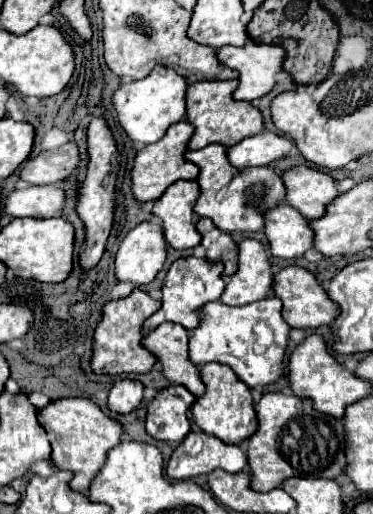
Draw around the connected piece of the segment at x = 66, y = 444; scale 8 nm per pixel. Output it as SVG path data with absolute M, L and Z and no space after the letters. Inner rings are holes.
M60 398L52 400L48 406L38 410L38 422L44 426L48 440L52 444L52 464L58 470L72 472L72 482L68 484L76 492L86 492L96 470L104 466L106 452L118 444L122 436L122 426L110 420L92 400L88 398Z

